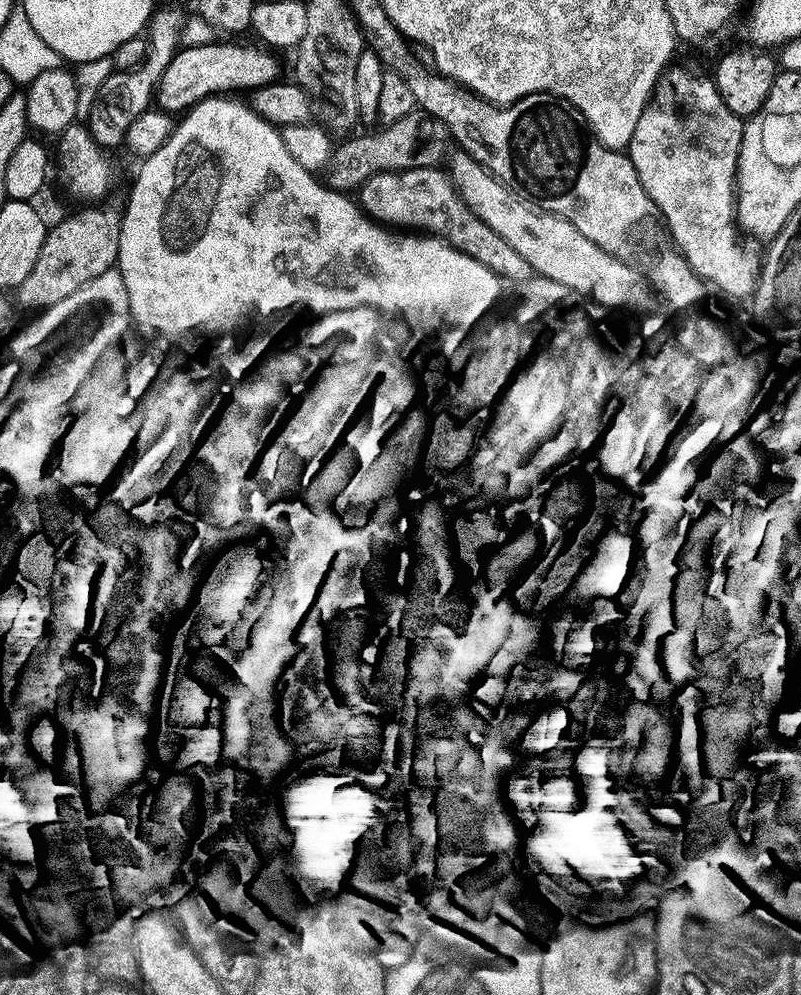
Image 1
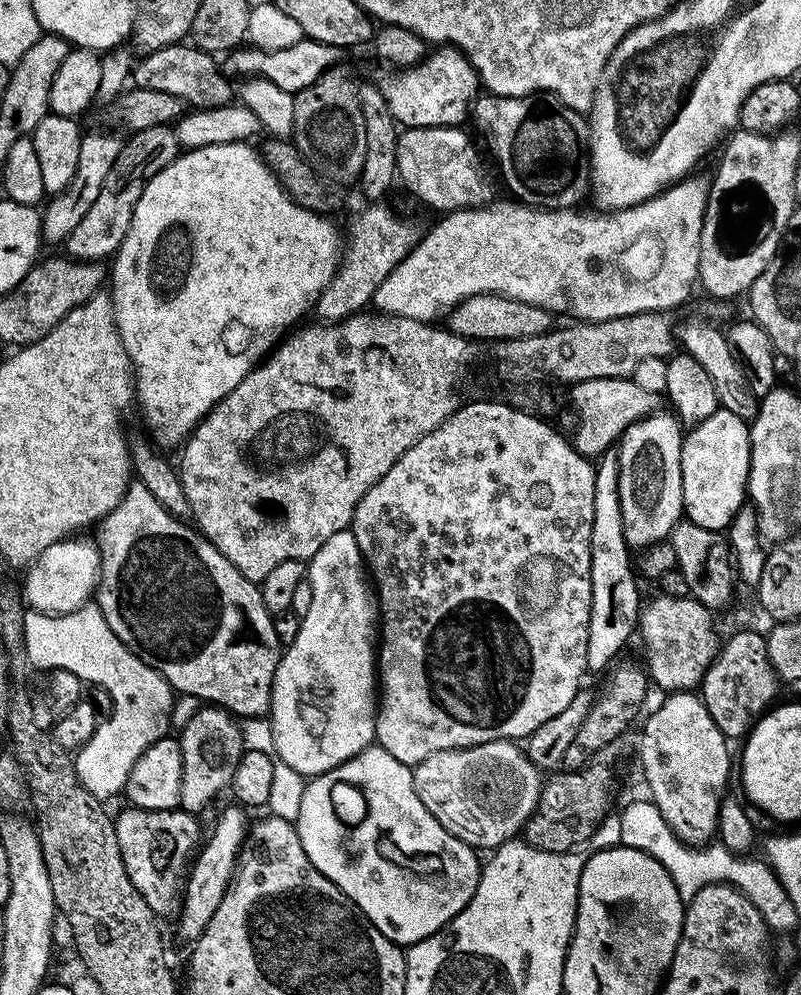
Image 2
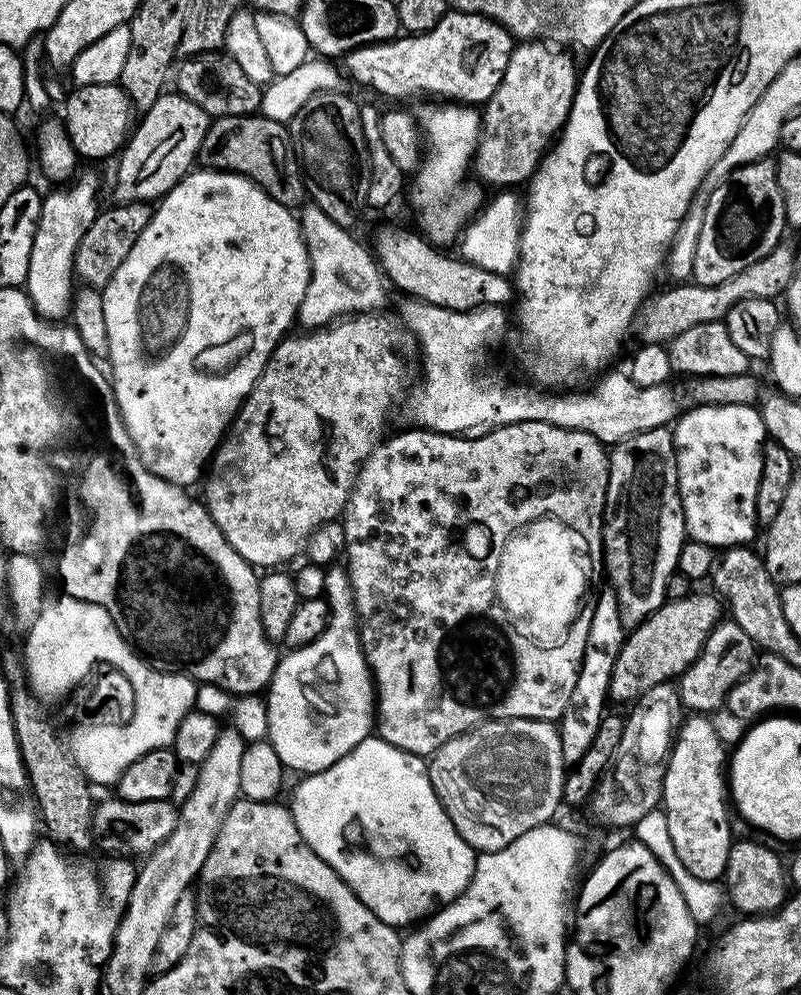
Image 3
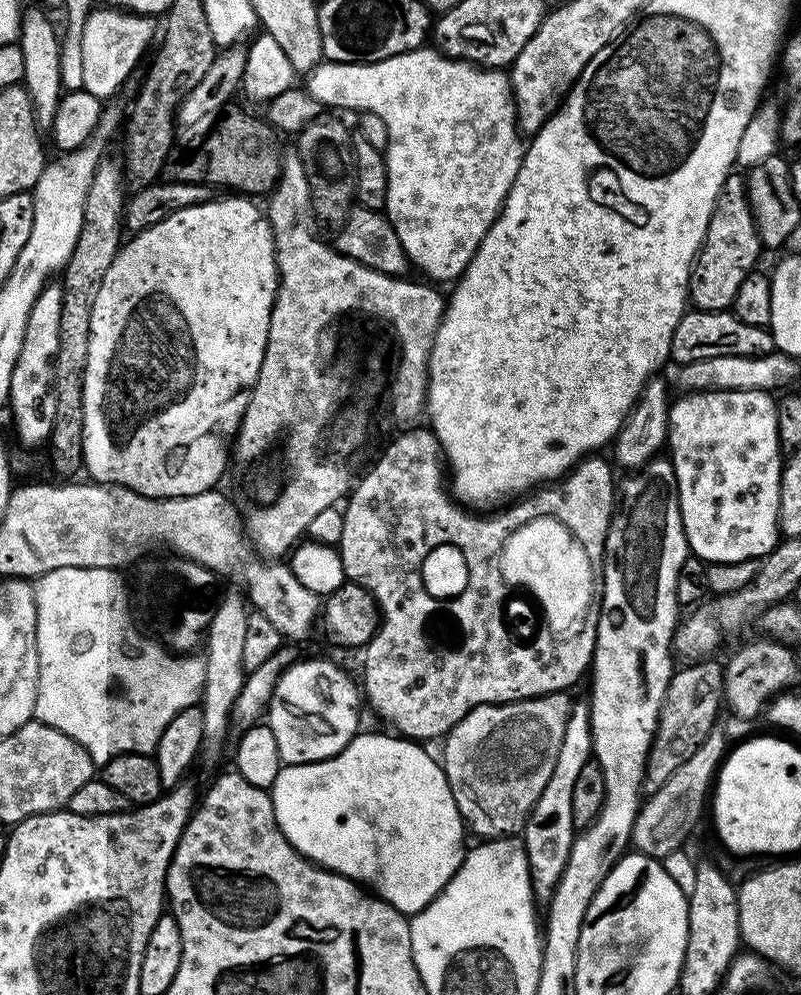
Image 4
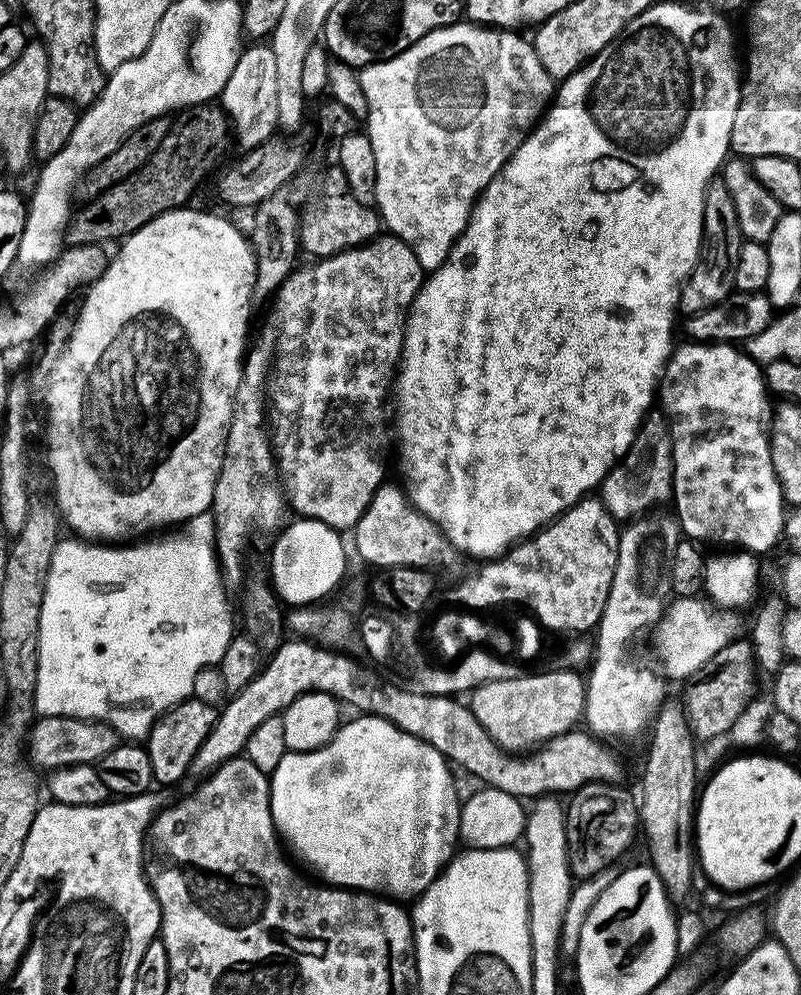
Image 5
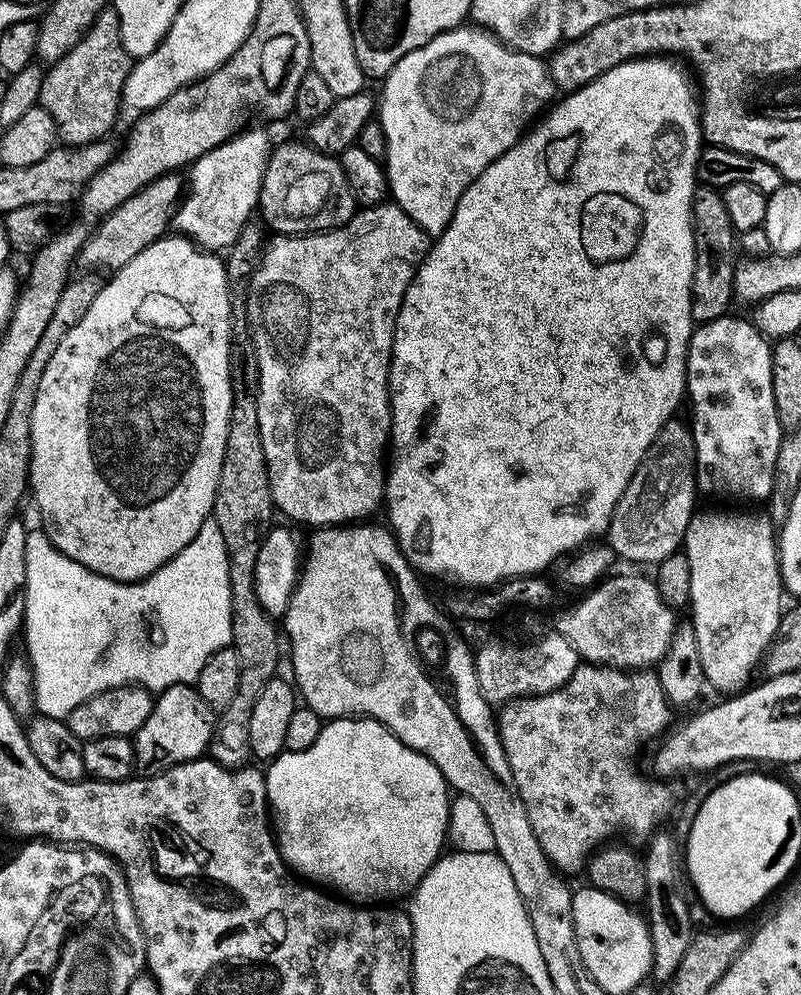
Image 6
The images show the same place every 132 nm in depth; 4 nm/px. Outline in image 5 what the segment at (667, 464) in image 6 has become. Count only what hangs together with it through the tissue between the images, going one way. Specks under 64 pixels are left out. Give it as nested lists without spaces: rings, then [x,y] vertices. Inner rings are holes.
[[[652,414],[645,419],[640,433],[636,435],[636,440],[632,443],[631,450],[612,469],[612,473],[604,479],[604,483],[598,489],[600,500],[617,521],[631,521],[633,518],[647,513],[644,511],[654,504],[665,503],[667,505],[672,499],[673,432],[669,421],[663,415],[661,416]]]

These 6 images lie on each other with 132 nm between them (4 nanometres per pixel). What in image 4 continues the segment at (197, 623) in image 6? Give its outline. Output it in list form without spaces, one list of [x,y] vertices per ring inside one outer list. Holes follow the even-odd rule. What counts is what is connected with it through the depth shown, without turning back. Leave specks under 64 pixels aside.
[[[59,568],[53,572],[48,572],[45,576],[39,577],[35,581],[35,602],[36,602],[36,644],[37,644],[37,654],[38,654],[38,670],[37,676],[37,698],[36,698],[36,711],[35,719],[42,723],[49,724],[49,726],[57,728],[62,731],[62,733],[69,735],[74,742],[80,744],[88,752],[90,758],[93,760],[96,766],[103,766],[103,764],[110,759],[112,756],[120,756],[124,752],[143,752],[145,754],[152,754],[156,751],[156,744],[162,738],[162,730],[166,730],[166,726],[170,726],[170,722],[173,718],[183,710],[183,708],[195,708],[201,703],[202,697],[204,695],[204,660],[201,657],[196,657],[196,654],[173,654],[163,643],[157,642],[155,639],[147,640],[142,633],[136,629],[136,624],[132,621],[132,616],[128,613],[128,596],[130,600],[130,592],[124,589],[124,580],[119,571],[113,570],[111,568]],[[156,643],[156,644],[155,644]],[[117,684],[120,689],[117,692],[112,692],[112,687]]]

